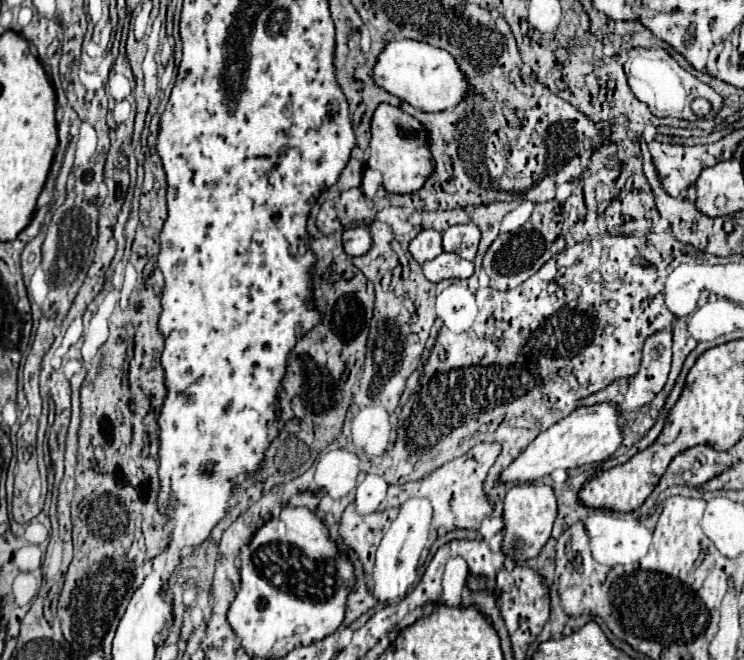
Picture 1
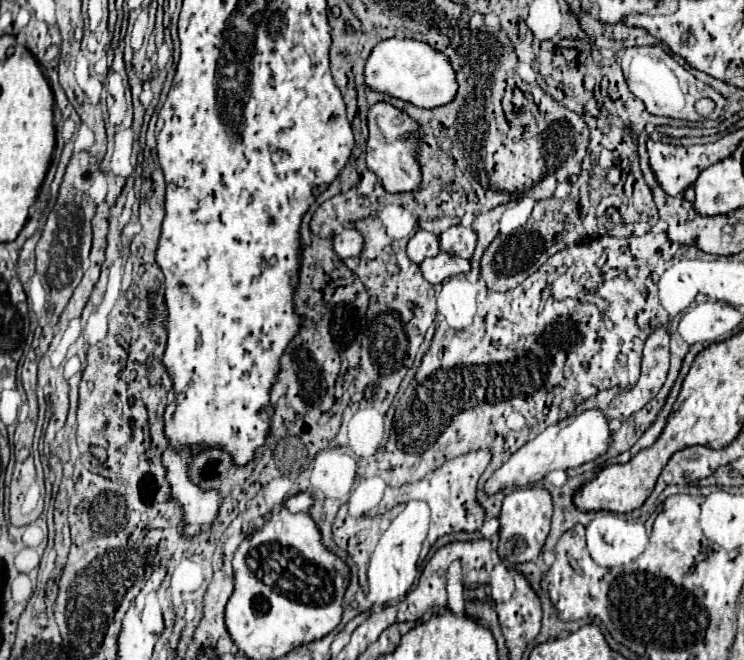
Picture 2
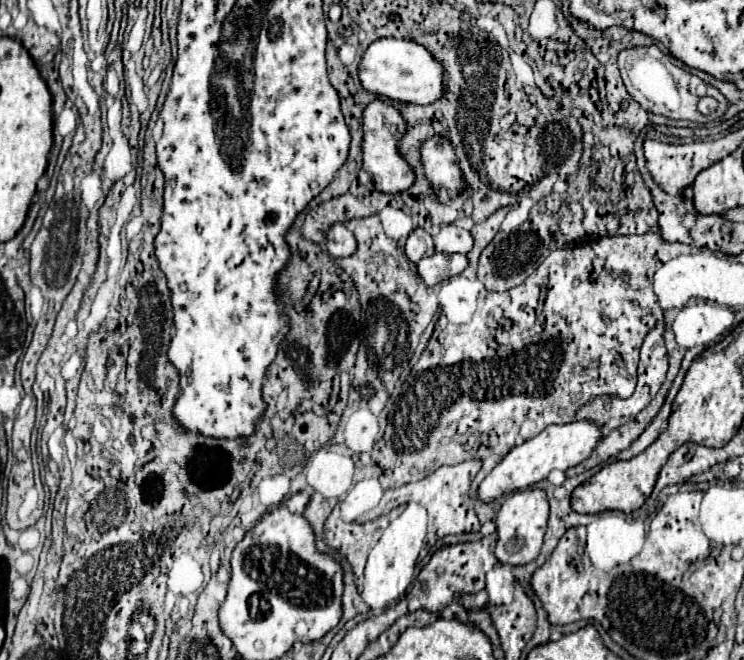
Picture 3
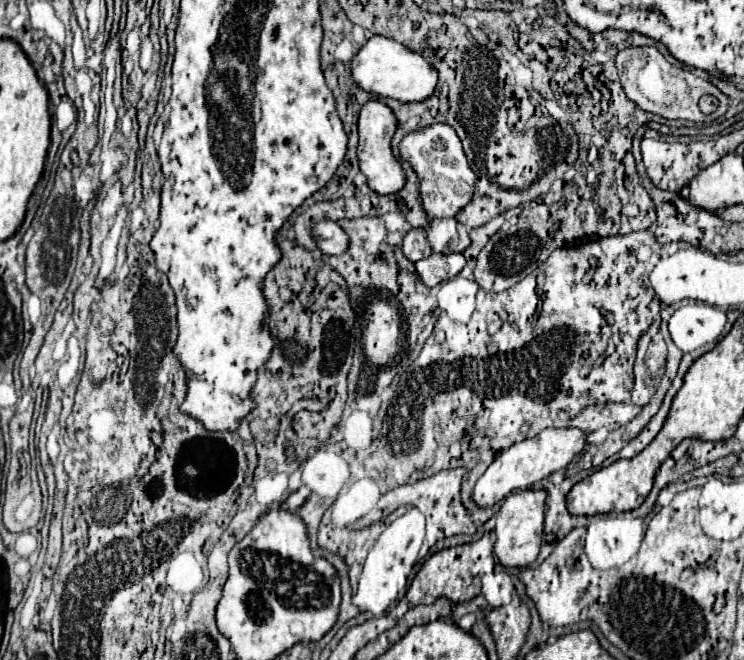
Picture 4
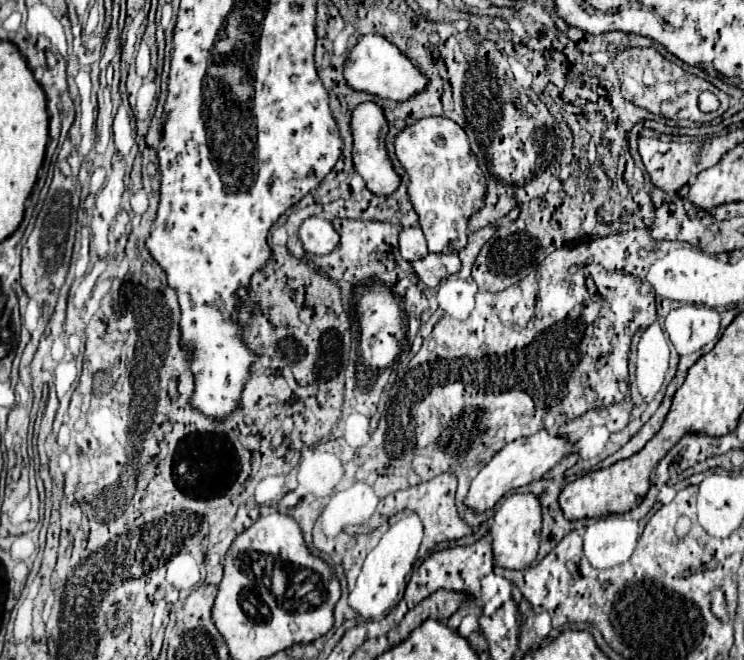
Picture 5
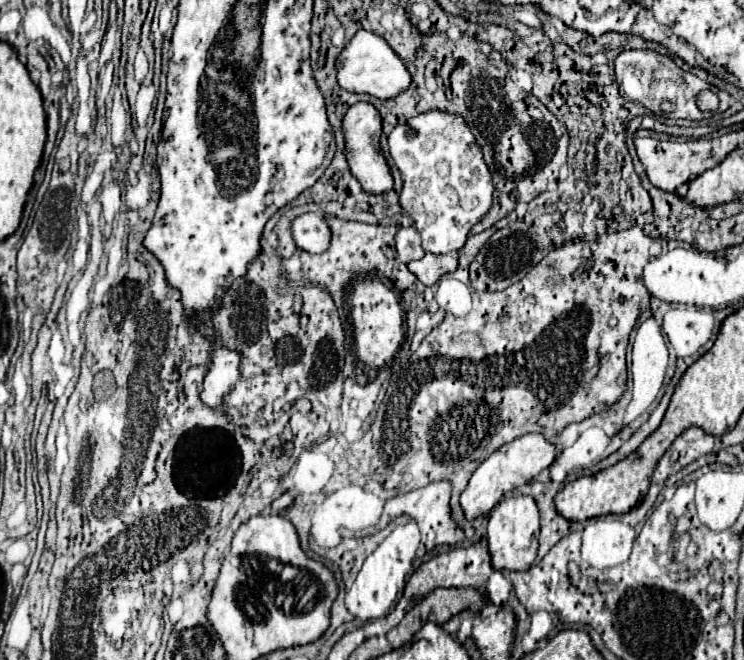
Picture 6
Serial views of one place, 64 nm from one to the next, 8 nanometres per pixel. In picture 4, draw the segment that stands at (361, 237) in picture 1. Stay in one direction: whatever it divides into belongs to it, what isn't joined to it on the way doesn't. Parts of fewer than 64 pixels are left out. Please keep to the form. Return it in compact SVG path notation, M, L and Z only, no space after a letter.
M332 220L316 222L312 226L312 236L322 254L338 256L340 252L344 252L344 248L348 248L348 236L344 236L344 230Z

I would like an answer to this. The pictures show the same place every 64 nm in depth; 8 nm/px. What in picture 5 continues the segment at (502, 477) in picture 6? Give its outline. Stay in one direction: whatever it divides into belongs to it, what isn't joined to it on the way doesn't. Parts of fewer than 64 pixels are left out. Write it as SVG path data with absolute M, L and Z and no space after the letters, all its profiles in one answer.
M540 430L532 436L526 438L518 438L510 444L506 444L502 450L498 450L494 454L494 458L478 472L478 476L472 480L470 490L464 498L464 504L468 508L472 508L474 512L484 512L494 508L494 504L508 492L520 486L526 486L534 480L540 480L550 468L554 468L568 452L570 452L570 444L566 438L560 436L550 436L548 432Z

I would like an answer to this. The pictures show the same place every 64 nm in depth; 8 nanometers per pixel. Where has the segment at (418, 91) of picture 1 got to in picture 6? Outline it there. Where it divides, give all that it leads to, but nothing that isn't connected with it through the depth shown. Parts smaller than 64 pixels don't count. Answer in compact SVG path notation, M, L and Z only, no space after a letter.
M358 30L350 38L350 42L342 48L338 56L336 78L340 88L348 92L364 92L382 100L388 100L400 94L410 84L410 76L408 76L408 70L404 68L404 62L396 56L396 52L392 52L392 48L388 48L388 42L382 36L368 30Z

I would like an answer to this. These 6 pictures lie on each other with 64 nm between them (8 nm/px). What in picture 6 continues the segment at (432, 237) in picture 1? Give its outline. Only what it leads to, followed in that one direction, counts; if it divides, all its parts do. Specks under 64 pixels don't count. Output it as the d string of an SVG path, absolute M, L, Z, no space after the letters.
M410 226L410 228L400 228L394 236L396 242L396 252L398 258L408 264L412 260L420 260L424 256L424 250L420 248L420 234Z

